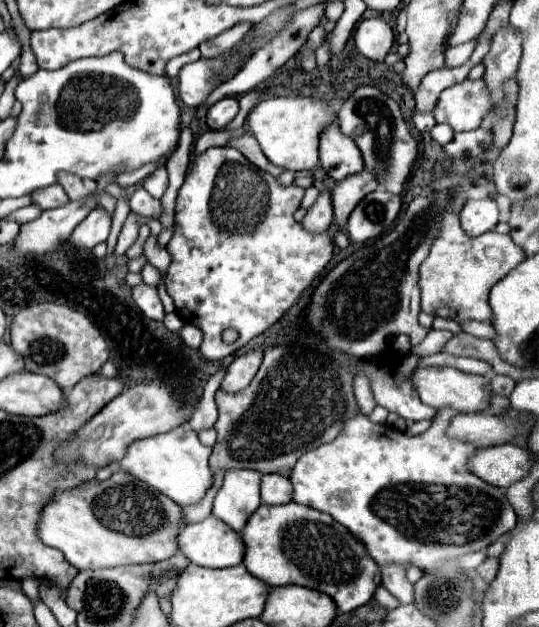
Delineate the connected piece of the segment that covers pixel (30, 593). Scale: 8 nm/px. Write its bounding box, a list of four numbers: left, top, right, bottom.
[22,580,40,604]

